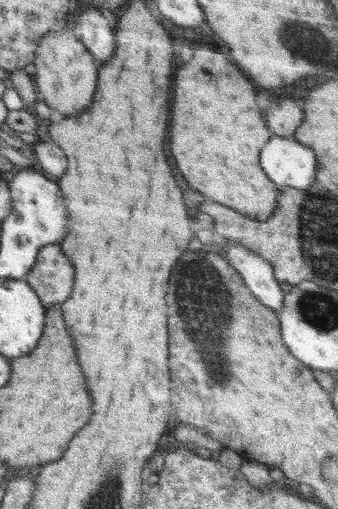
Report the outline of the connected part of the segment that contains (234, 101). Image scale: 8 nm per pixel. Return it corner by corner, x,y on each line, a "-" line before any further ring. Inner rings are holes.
197,48
195,56
183,64
175,74
175,98
171,106
171,154
185,180
213,202
225,204
247,218
265,221
277,208
277,197
281,188
275,186
259,166
259,150
271,138
261,108
255,102
253,84
225,58
225,54
213,52
211,48
-
219,148
219,156
211,150

